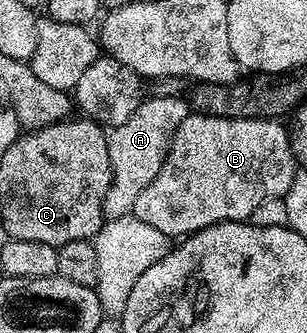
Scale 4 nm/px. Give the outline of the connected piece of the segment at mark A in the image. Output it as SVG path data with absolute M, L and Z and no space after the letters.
M146 97L138 104L131 116L124 120L123 124L112 127L108 131L113 179L107 188L107 196L103 200L106 219L133 213L135 200L139 200L143 188L147 188L147 184L151 184L151 180L155 180L155 176L159 176L171 140L175 136L179 124L183 124L183 120L190 113L191 107L184 97Z

